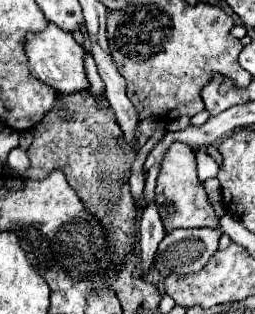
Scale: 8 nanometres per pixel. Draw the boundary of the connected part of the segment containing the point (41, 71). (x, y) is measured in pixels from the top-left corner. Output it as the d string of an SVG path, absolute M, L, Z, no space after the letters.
M47 21L47 27L39 33L25 35L25 55L29 59L29 71L33 77L41 79L43 83L55 87L59 93L75 93L89 87L85 69L83 69L83 47L73 39L69 31L55 27L55 23Z

